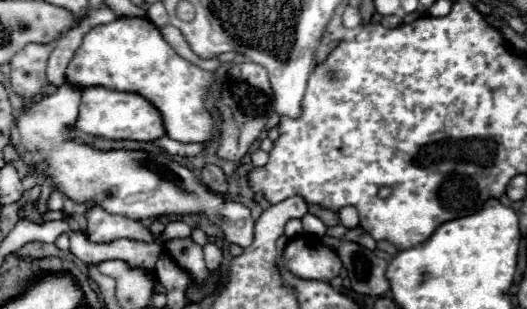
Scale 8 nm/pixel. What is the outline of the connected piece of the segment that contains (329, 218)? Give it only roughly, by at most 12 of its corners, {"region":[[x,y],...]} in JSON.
{"region":[[310,205],[308,211],[324,221],[324,225],[338,225],[336,211],[320,205]]}

